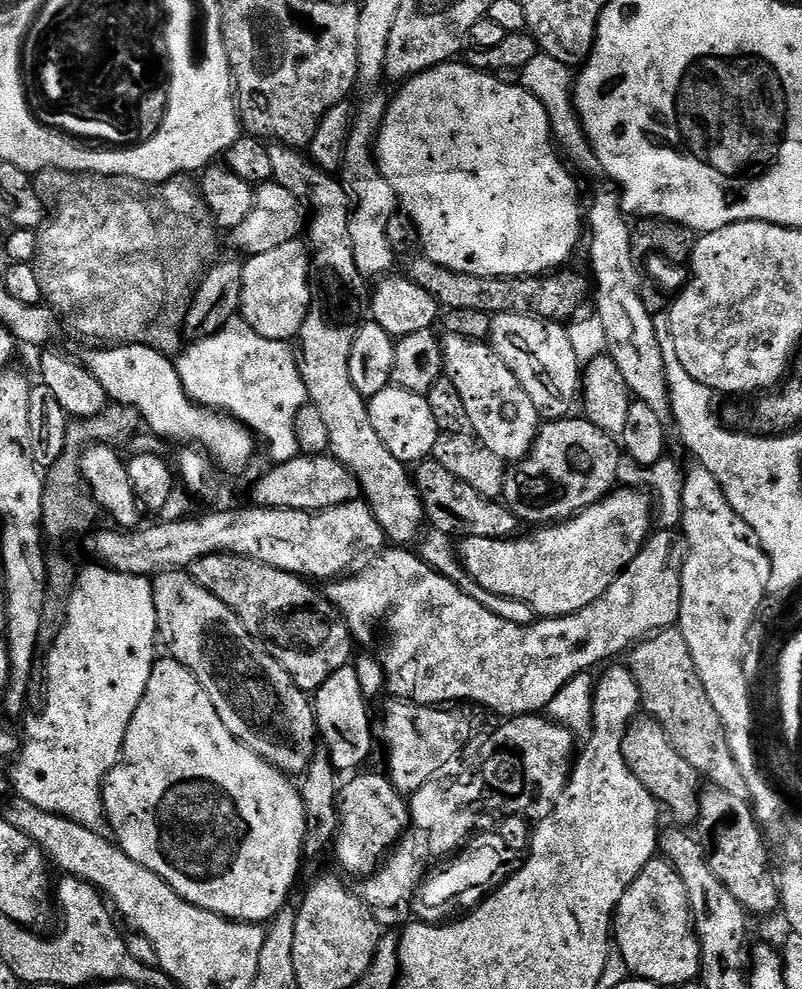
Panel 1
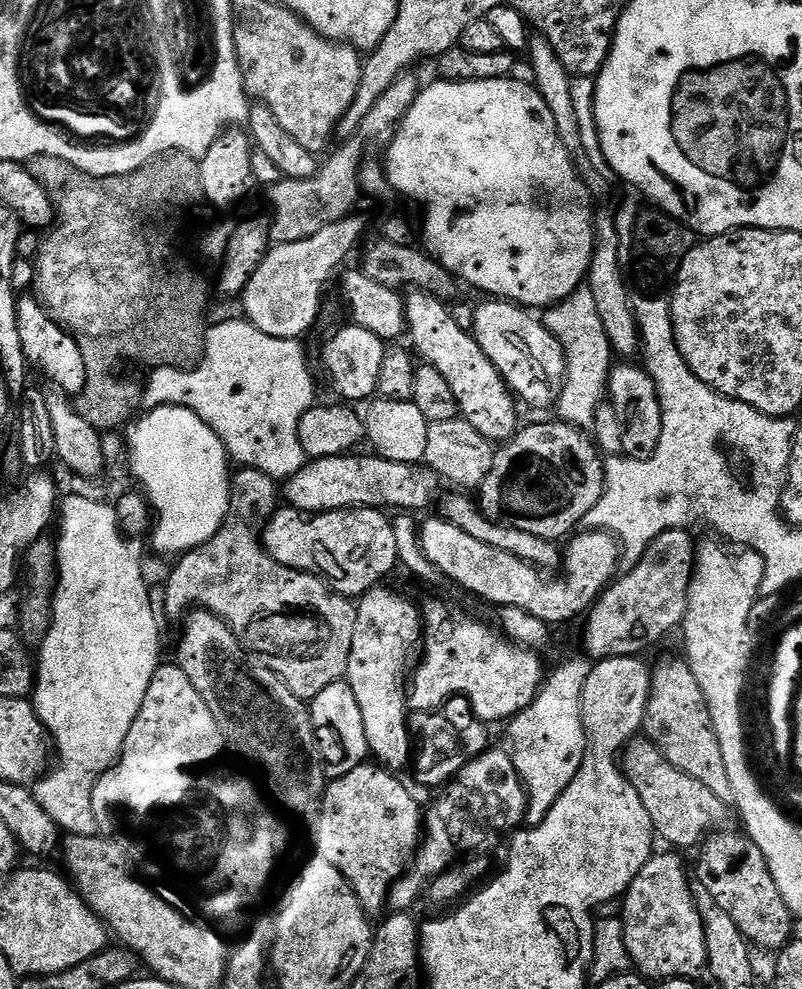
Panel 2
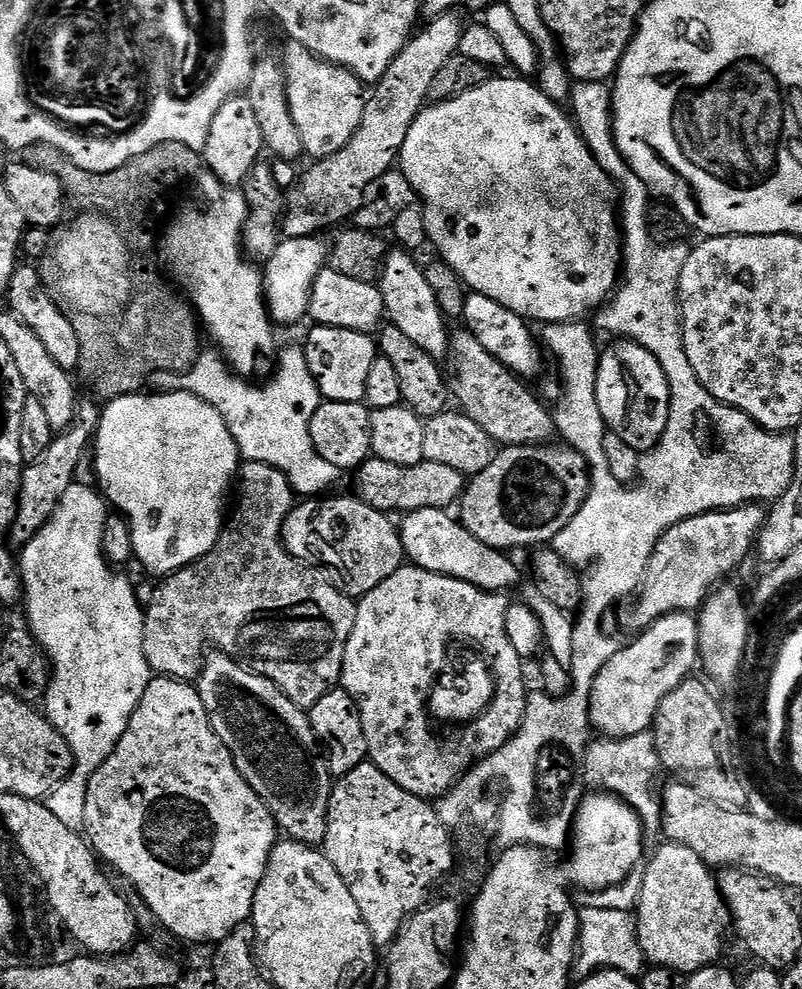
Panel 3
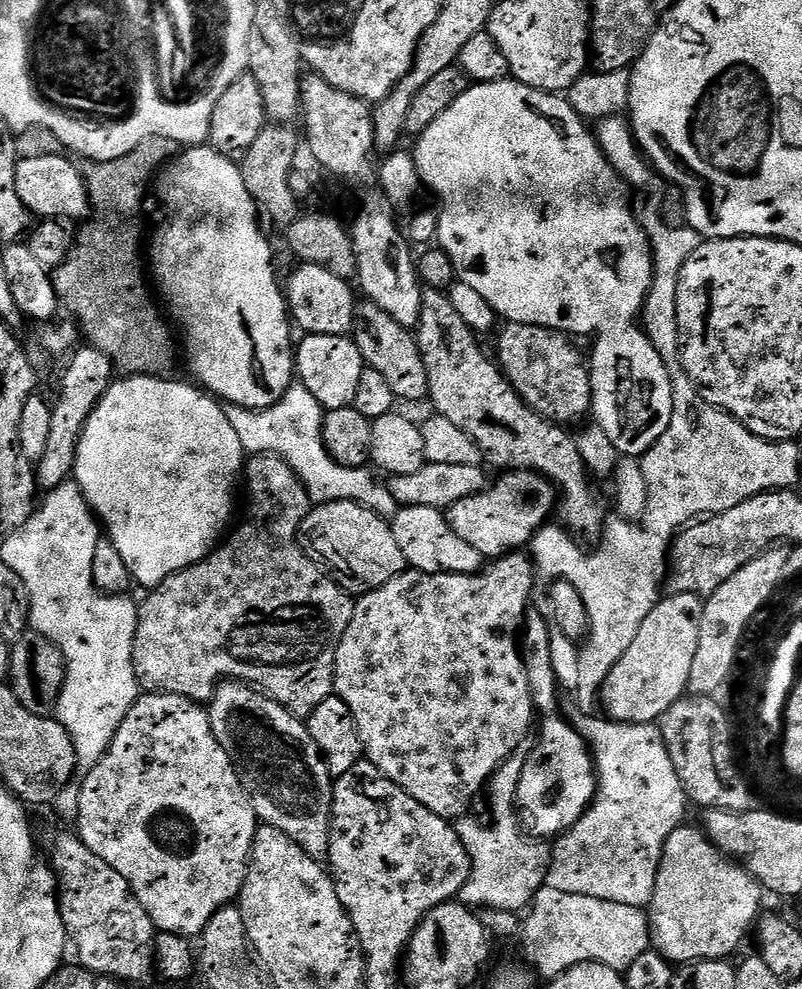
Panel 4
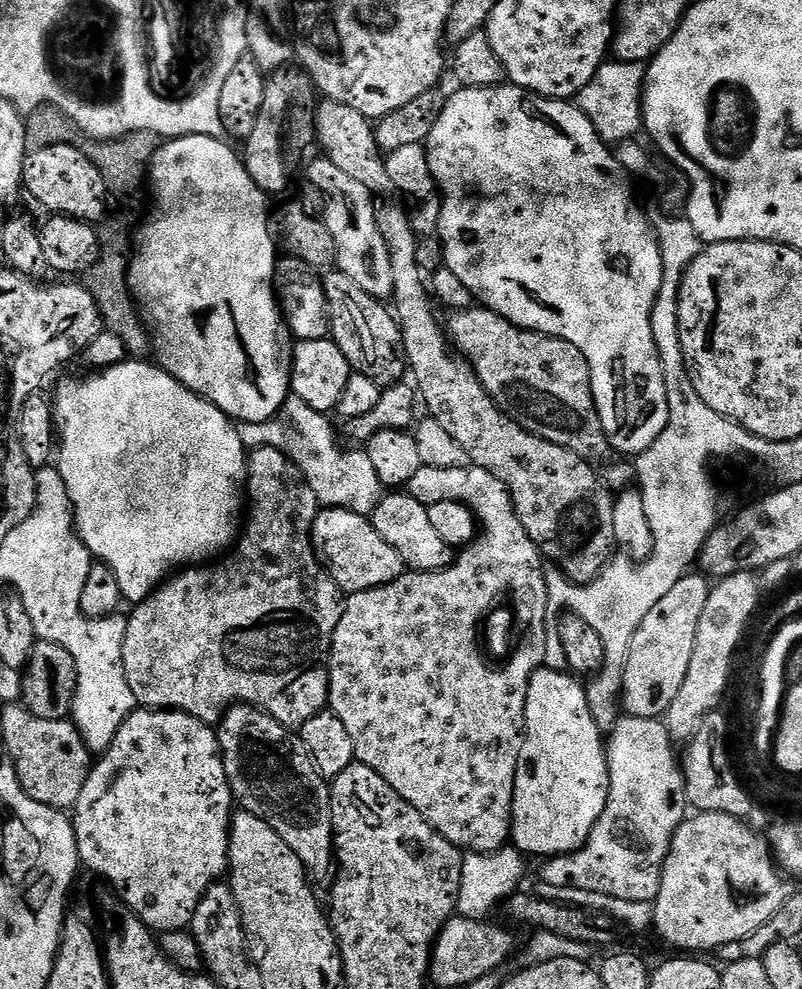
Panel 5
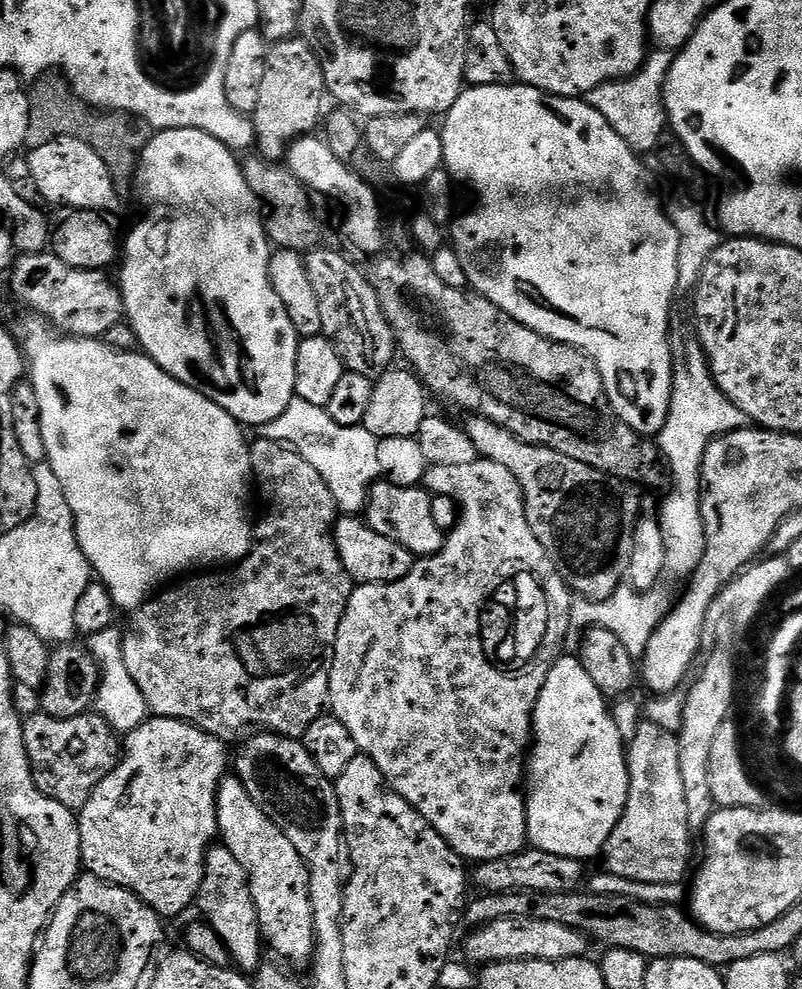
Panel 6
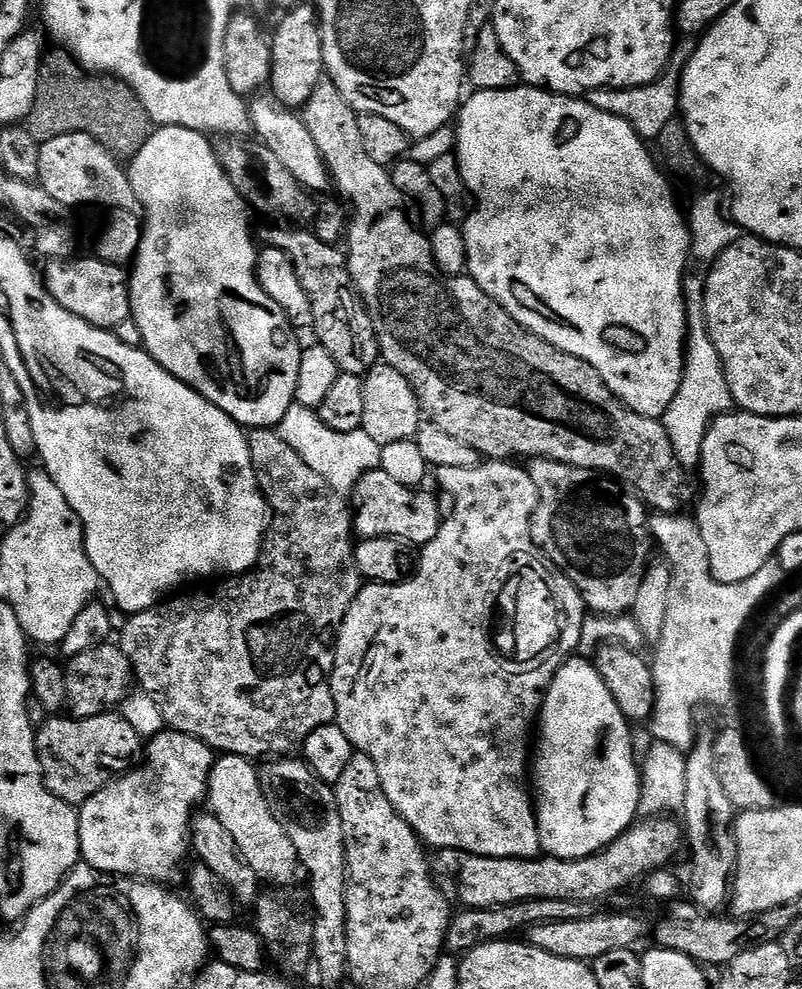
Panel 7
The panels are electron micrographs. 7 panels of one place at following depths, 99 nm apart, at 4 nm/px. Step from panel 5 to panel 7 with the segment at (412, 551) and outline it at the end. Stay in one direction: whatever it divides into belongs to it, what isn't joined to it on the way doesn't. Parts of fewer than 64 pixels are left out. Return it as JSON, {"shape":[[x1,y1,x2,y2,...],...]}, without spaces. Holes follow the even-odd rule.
{"shape":[[368,472,356,483,354,493,354,532,357,537,369,540,375,536,393,536,413,546,429,544,438,534,442,523,440,500,425,490,407,488,394,482,390,474]]}

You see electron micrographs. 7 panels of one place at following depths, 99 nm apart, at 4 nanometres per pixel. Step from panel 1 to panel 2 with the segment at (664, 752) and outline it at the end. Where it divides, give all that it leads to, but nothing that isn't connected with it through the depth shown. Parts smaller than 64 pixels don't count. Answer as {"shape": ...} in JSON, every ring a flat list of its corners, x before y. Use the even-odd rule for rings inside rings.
{"shape":[[637,734,624,745,622,749,622,767,628,781,638,790,642,798,642,804,646,806,646,814,650,814,652,831,657,837,660,836,673,849,692,848,695,849,713,830,719,829,724,820,725,801,720,800,710,790,710,786,703,784,696,776,684,772,674,762,666,758,666,754,656,744,656,741,644,734]]}

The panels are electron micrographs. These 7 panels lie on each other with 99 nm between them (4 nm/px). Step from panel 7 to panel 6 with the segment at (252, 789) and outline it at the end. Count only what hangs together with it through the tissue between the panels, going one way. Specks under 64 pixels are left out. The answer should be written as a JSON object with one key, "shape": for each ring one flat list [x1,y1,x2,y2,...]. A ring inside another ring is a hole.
{"shape":[[235,774,225,775,220,781,220,790,216,794,216,827,219,839,228,847,230,854,242,862,242,870,246,870,250,882,250,894,254,894,254,906,258,912,261,937,269,949,277,952,279,959,284,962,293,960,300,964,311,961,312,952,316,948,314,938,314,922,312,921,312,907,310,906,310,874,302,862,298,850,290,843,290,838,266,818,266,814,246,794,242,782]]}

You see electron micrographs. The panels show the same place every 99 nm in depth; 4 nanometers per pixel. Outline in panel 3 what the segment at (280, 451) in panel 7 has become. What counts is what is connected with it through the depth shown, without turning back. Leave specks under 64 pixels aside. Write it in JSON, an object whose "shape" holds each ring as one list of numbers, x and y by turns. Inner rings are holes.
{"shape":[[244,460,238,469,238,488,240,484,241,500,236,504,236,513,231,513,230,519,225,523,218,542,202,558,198,558,193,564,179,568,159,581,160,585,152,592,152,597,146,600,144,608,144,653,146,662,152,667,156,676,168,676,171,680,182,680,192,682,199,677,201,661,206,655,206,649,211,646,217,652,224,652,230,658,239,660,246,668,257,672,259,676,265,676,270,682,274,682,294,702,305,710,311,710,327,692,340,684,340,671,342,670,342,658,346,654,346,642,350,638,350,630,354,630,354,618,356,617,357,601,345,592,339,592,335,583,323,575,318,568,311,568,300,560,295,560,290,553,284,549,283,534,284,523,289,514,292,513,298,497,292,491,290,482,282,470,274,466,266,466,266,462,250,462]]}

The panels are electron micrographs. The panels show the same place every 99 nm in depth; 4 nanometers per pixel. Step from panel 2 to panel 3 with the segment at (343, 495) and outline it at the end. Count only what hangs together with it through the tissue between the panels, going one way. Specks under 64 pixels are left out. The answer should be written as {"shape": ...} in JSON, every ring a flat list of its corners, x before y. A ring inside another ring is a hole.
{"shape":[[369,458,355,469,354,476,355,495,378,511,389,514,407,514,415,512,417,508,430,508,434,502,444,502,440,500,459,501,466,487,466,477,461,472,453,470,450,466,442,466,442,462,429,460,414,466,394,466,394,462]]}

